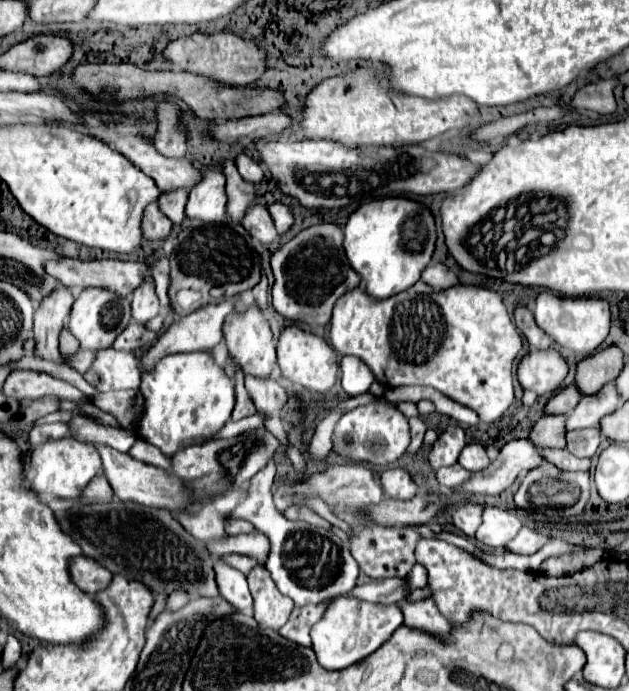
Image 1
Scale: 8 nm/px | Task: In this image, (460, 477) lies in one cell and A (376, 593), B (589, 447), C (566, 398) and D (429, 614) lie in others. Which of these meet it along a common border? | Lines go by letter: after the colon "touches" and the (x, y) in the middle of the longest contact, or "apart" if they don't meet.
A: apart
B: apart
C: apart
D: apart

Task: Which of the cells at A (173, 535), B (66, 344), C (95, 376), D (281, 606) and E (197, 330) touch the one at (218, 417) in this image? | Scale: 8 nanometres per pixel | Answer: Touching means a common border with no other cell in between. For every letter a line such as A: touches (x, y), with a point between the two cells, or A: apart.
A: apart
B: apart
C: touches (140, 380)
D: apart
E: touches (172, 354)

